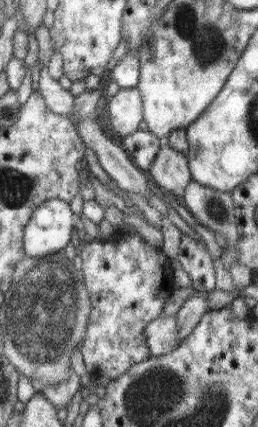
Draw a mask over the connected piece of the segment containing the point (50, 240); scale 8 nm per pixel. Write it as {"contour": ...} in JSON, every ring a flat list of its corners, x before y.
{"contour":[[47,200,37,206,23,228,25,256,41,258,63,250,71,240,71,230,77,220,65,200]]}

